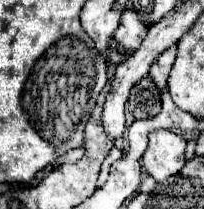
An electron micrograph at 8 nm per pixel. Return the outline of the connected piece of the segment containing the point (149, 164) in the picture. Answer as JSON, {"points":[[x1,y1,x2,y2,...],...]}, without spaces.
{"points":[[154,130,148,134,148,148,142,156,144,170,162,182,172,174,178,174,186,164,186,140,172,130]]}

